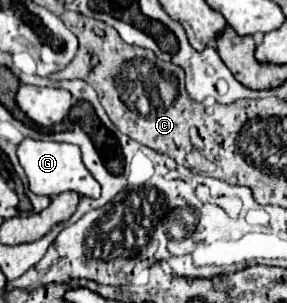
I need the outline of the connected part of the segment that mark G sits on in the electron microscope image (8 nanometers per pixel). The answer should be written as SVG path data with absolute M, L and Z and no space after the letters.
M23 139L17 157L21 167L27 173L29 179L29 189L35 195L47 195L47 197L57 197L59 193L65 191L75 191L81 197L89 199L99 199L101 195L101 185L93 179L93 175L87 171L87 167L81 161L81 151L77 145L69 143L55 143L55 141L35 141L35 139Z

